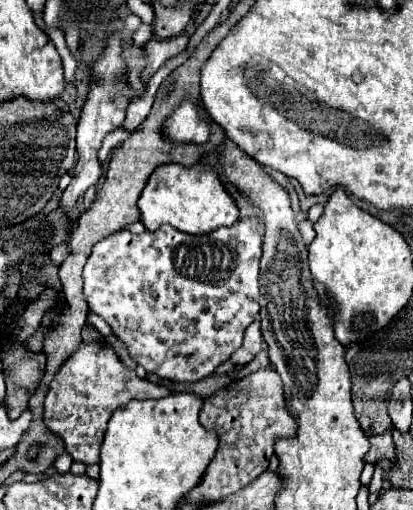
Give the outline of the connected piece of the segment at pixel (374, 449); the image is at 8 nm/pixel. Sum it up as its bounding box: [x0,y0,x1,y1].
[365,430,395,464]

